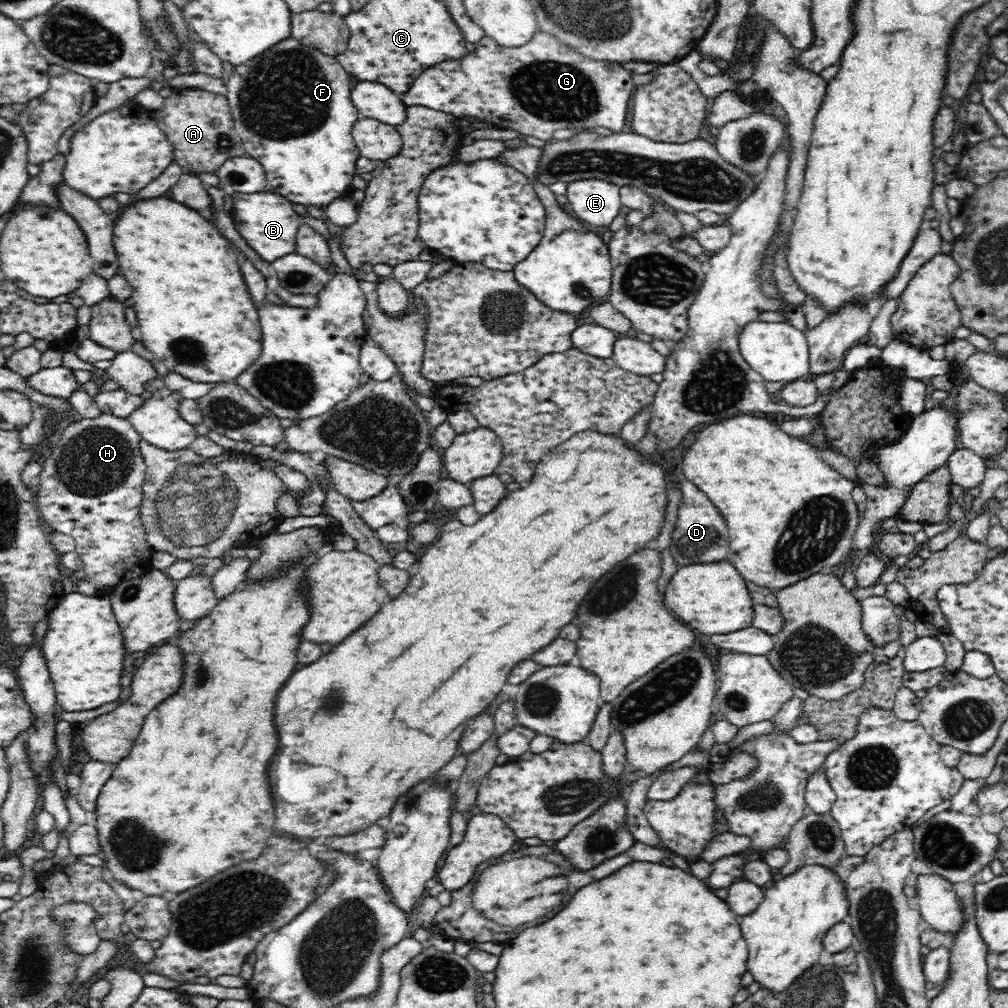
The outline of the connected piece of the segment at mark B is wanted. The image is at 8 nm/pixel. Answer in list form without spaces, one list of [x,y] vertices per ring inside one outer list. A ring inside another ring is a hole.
[[[267,190],[252,194],[233,192],[231,197],[234,228],[246,240],[248,246],[262,257],[262,260],[271,263],[281,256],[295,252],[296,235],[303,222],[285,196]]]

